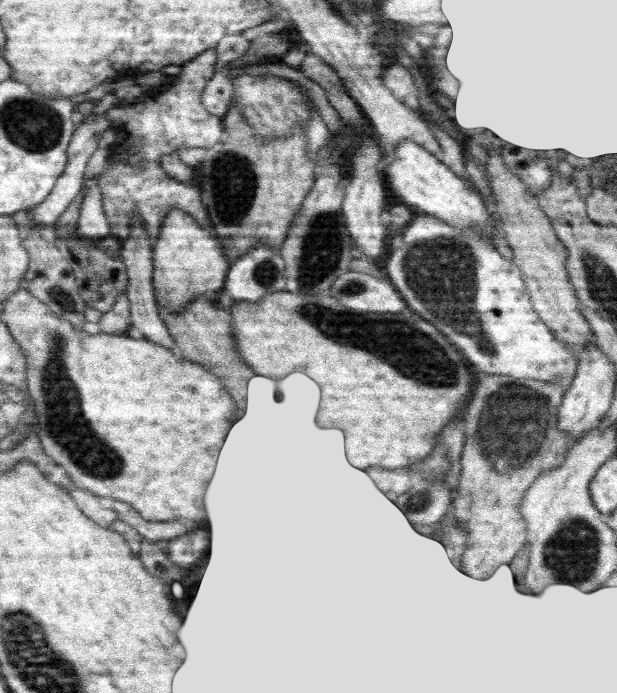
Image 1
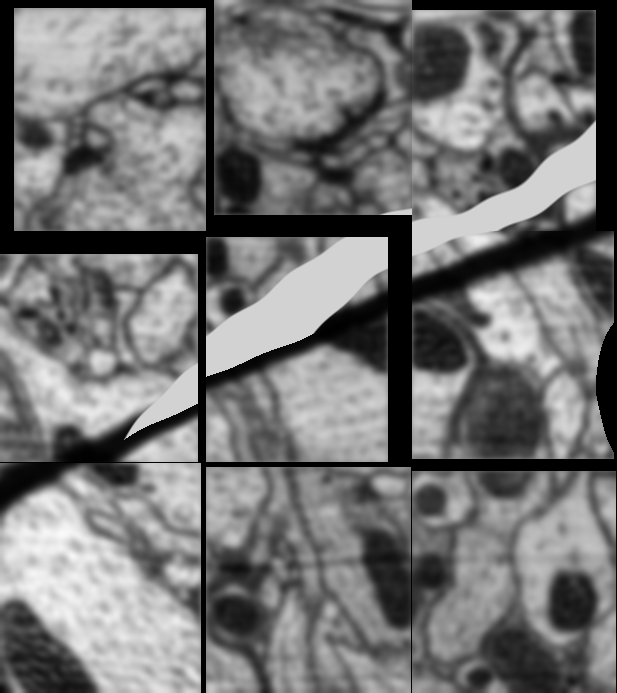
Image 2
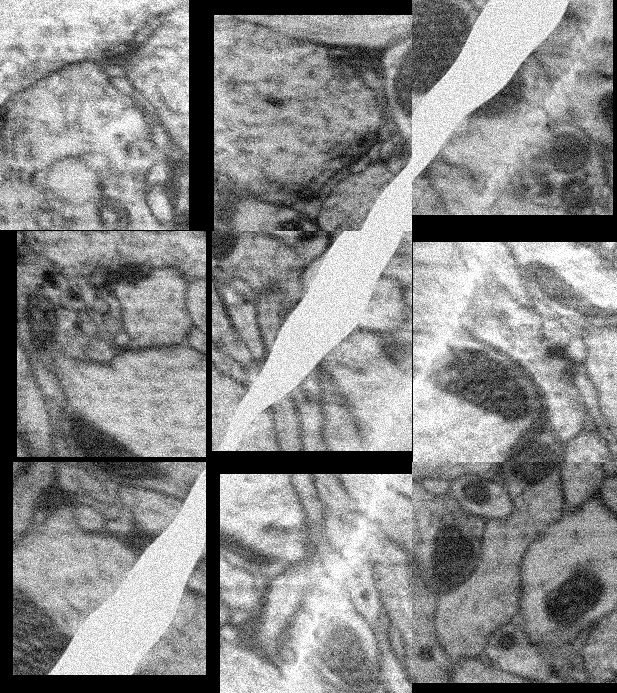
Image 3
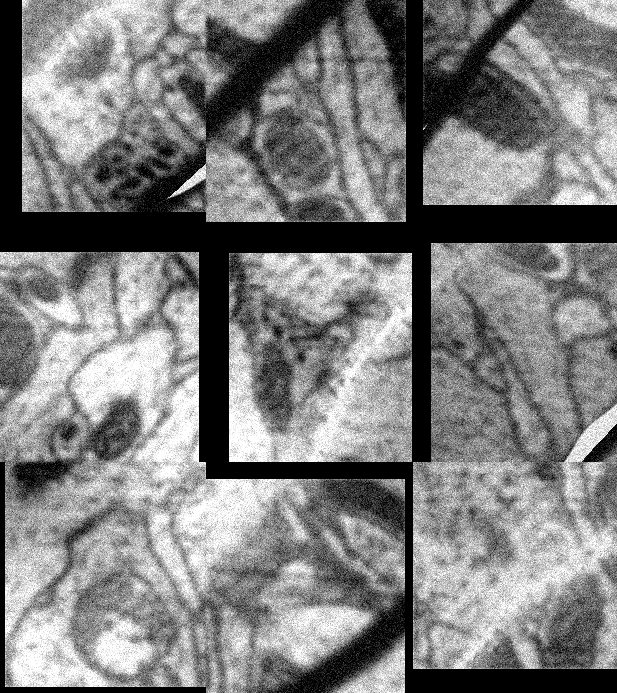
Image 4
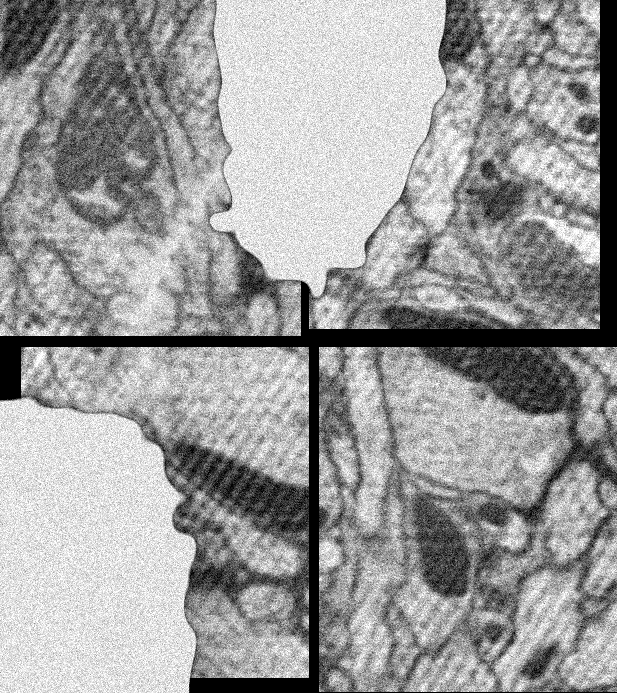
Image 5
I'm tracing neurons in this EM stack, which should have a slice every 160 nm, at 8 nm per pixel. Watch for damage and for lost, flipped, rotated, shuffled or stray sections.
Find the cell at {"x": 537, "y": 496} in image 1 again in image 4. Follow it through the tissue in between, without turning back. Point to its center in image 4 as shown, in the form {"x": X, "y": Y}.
{"x": 124, "y": 393}

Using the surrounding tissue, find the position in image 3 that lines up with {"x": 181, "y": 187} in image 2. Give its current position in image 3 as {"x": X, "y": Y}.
{"x": 123, "y": 174}

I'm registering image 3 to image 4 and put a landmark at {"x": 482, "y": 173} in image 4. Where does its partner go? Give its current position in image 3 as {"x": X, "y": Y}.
{"x": 499, "y": 456}

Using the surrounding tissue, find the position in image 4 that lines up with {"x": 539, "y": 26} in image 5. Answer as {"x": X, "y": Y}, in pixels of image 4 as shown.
{"x": 167, "y": 27}

